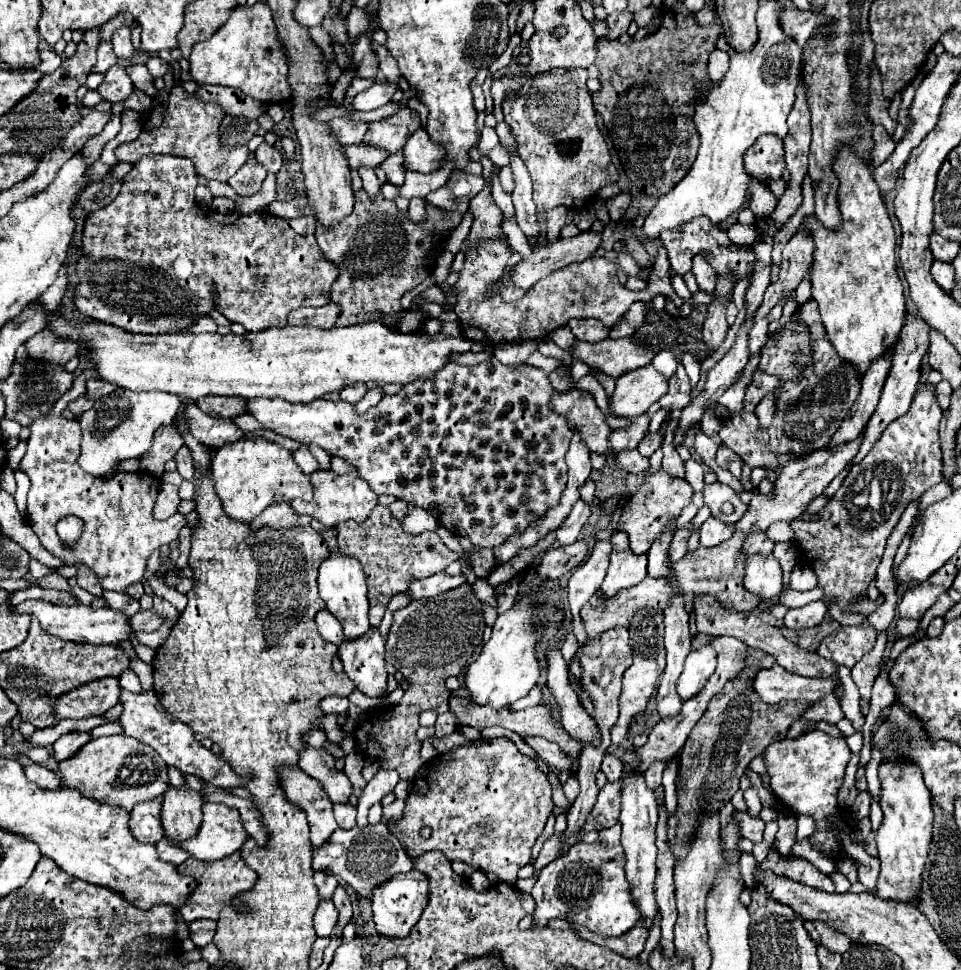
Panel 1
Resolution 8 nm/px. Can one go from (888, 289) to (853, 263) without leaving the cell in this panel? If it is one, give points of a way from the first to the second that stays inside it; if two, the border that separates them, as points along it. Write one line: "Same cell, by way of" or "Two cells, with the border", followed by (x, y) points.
Same cell, by way of (885, 286)

